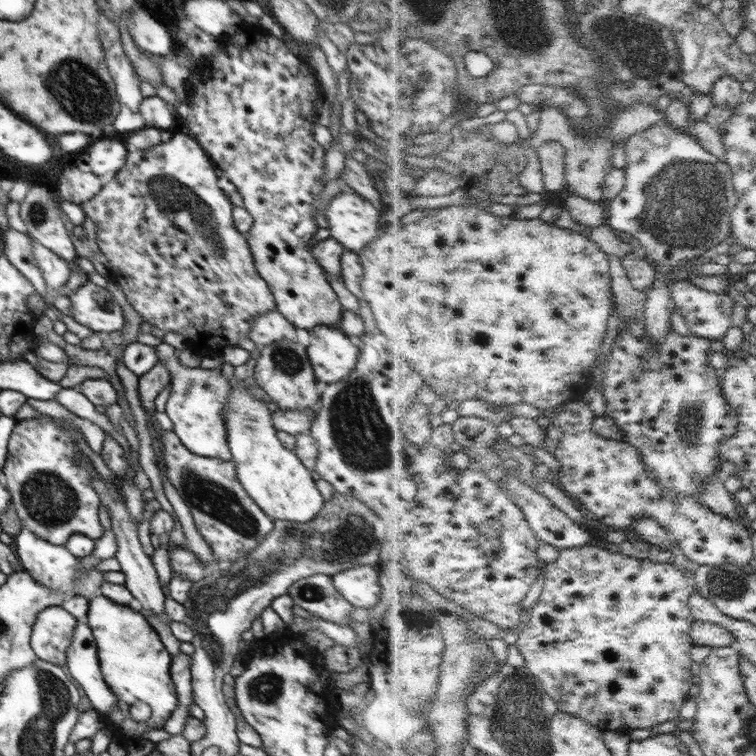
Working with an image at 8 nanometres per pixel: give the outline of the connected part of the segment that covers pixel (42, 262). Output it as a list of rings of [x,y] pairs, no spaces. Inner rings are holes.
[[[31,239],[30,243],[32,243],[32,255],[36,258],[36,265],[42,271],[47,288],[53,290],[63,288],[70,278],[72,263],[66,262],[58,254],[36,240]]]

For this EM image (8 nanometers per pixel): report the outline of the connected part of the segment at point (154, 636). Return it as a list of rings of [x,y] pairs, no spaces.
[[[104,595],[89,602],[88,626],[97,642],[97,657],[104,681],[114,691],[118,706],[106,716],[126,736],[141,738],[149,729],[164,730],[164,723],[178,706],[176,684],[170,674],[171,655],[147,618],[115,604]]]

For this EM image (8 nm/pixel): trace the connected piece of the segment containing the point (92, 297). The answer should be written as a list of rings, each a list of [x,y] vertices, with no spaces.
[[[90,282],[68,296],[70,312],[78,324],[87,326],[93,332],[118,332],[124,327],[121,306],[114,302],[109,291]]]

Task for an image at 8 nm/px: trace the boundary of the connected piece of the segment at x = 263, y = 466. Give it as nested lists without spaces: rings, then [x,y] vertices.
[[[232,387],[222,416],[226,420],[226,440],[238,481],[250,499],[272,520],[291,523],[313,520],[321,512],[325,501],[316,489],[311,471],[294,451],[281,443],[266,403],[248,391]]]

